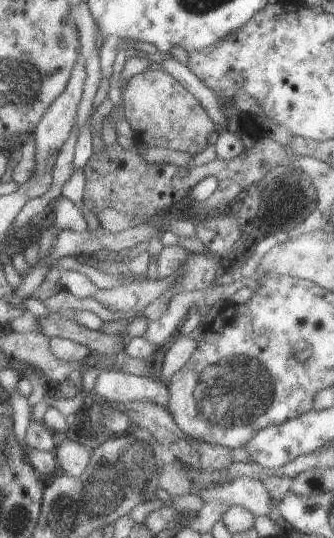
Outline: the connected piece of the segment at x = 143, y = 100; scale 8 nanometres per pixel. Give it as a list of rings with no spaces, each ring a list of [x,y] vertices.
[[[147,69],[127,81],[119,80],[123,116],[133,132],[134,142],[149,147],[166,147],[193,157],[205,149],[207,136],[215,131],[199,101],[176,79],[162,70]]]

